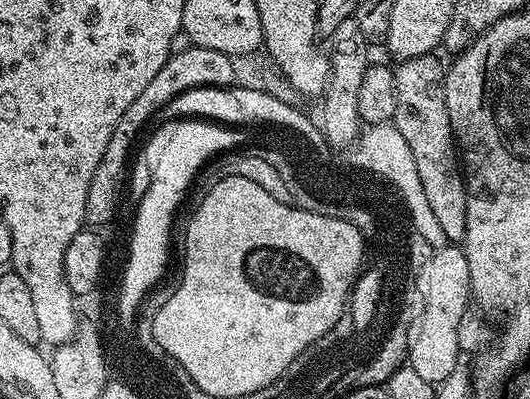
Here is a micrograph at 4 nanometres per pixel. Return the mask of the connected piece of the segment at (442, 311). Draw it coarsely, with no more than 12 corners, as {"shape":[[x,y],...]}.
{"shape":[[460,244],[435,249],[407,363],[440,383],[459,368],[459,322],[471,309]]}

